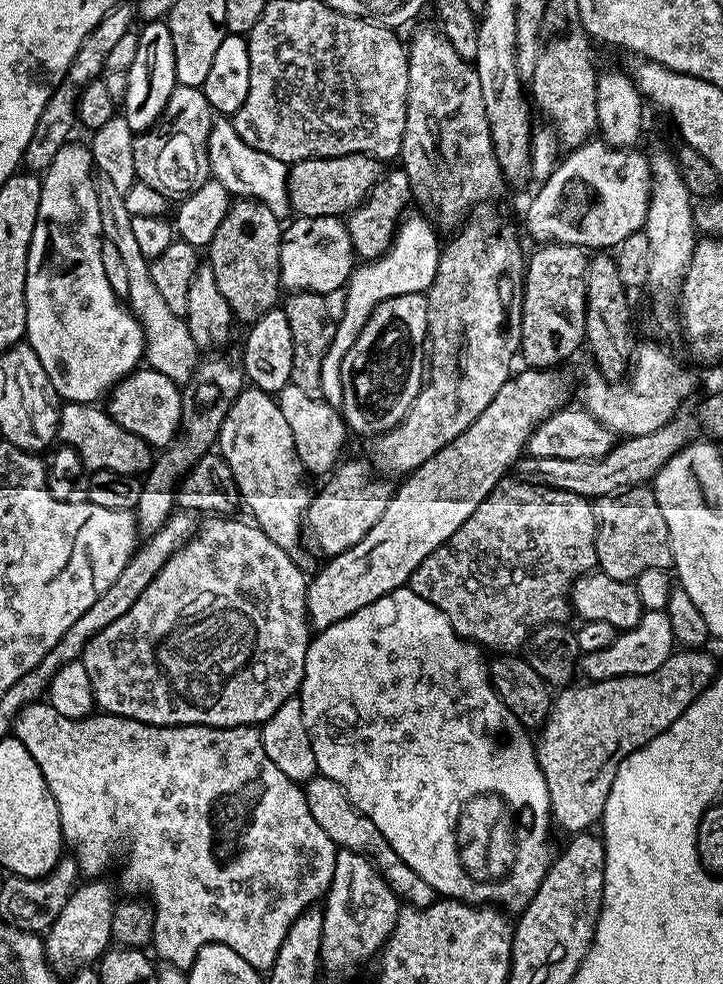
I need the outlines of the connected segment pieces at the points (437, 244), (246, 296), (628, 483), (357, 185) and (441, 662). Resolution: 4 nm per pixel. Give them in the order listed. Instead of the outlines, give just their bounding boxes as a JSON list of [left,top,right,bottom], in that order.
[[320,215,442,406],[206,198,281,326],[514,418,691,501],[288,152,382,217],[298,586,554,910]]

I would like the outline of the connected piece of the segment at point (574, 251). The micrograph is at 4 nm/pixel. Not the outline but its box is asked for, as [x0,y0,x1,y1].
[518,244,589,370]

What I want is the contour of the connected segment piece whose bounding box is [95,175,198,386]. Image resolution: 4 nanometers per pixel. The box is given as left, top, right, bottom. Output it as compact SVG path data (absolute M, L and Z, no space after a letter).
M97 175L95 182L98 194L98 214L102 214L102 237L114 242L114 247L120 251L128 284L126 304L137 322L140 323L140 329L144 331L144 360L147 367L158 370L158 374L166 374L166 378L183 386L194 374L198 363L198 349L194 338L190 338L190 330L186 326L184 318L173 314L168 309L167 303L154 287L154 278L150 278L148 269L150 262L137 245L132 229L132 215L130 210L126 210L124 193L120 192L114 186L114 182L110 182L110 178L105 176Z

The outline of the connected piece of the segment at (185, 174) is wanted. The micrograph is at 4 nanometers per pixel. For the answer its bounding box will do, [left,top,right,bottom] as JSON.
[134,84,214,198]

